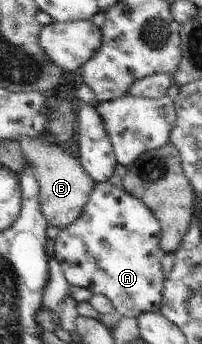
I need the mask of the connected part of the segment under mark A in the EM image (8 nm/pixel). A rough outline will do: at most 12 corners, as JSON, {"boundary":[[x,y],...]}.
{"boundary":[[97,182],[59,229],[70,285],[122,317],[162,308],[161,224]]}

